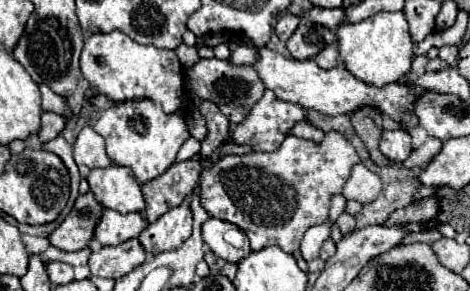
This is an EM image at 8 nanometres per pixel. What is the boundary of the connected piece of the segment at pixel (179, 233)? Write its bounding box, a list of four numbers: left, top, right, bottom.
[138,202,192,254]

